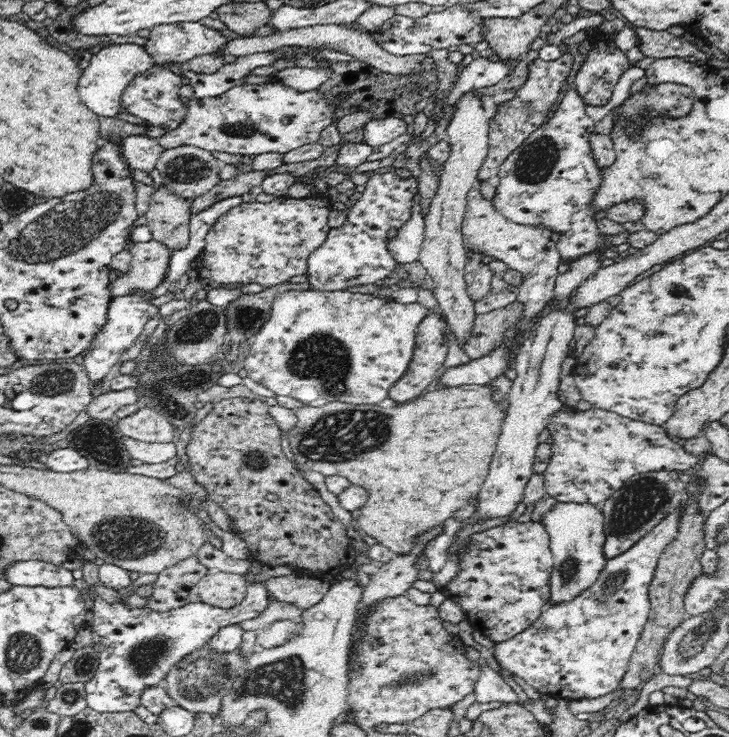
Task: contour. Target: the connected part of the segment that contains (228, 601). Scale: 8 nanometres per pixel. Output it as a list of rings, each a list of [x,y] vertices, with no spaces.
[[[208,572],[196,584],[201,602],[228,610],[238,606],[246,596],[249,583],[244,575],[230,572]]]

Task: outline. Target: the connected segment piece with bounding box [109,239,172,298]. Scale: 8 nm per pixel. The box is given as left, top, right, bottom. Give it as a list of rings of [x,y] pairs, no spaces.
[[[157,240],[134,244],[126,274],[120,274],[110,284],[110,296],[126,296],[138,291],[154,290],[167,275],[172,250]]]

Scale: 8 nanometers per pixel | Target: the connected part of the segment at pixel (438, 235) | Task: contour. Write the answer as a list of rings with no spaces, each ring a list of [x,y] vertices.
[[[468,91],[455,104],[448,128],[449,157],[443,164],[438,188],[425,216],[424,238],[417,261],[432,277],[432,292],[438,301],[437,309],[445,315],[450,332],[464,346],[474,327],[475,302],[467,291],[465,266],[468,252],[463,245],[462,222],[467,208],[467,194],[479,184],[477,179],[484,159],[489,153],[489,119],[484,116],[484,108],[476,91]]]

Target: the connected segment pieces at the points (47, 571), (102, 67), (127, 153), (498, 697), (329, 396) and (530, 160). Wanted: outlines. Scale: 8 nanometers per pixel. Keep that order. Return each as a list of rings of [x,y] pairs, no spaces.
[[[25,560],[9,564],[4,571],[4,580],[14,586],[46,586],[56,588],[70,586],[76,578],[72,570],[62,565],[40,560]]]
[[[134,43],[108,45],[91,58],[88,67],[81,73],[78,94],[92,112],[99,116],[115,117],[122,111],[122,93],[128,83],[136,78],[136,75],[146,72],[154,65],[154,59],[142,45]]]
[[[128,136],[123,140],[122,153],[131,168],[144,170],[156,176],[155,166],[159,155],[165,150],[154,138],[144,136]]]
[[[480,658],[477,663],[480,666],[479,677],[473,690],[476,702],[488,704],[488,702],[516,703],[518,695],[514,693],[504,679],[492,668],[486,665],[486,661]]]
[[[308,289],[302,291],[288,290],[278,293],[271,304],[270,318],[268,318],[264,327],[260,328],[260,331],[249,340],[249,351],[247,356],[242,359],[245,363],[244,369],[246,369],[248,377],[252,378],[258,385],[268,388],[276,395],[300,400],[305,406],[322,407],[330,402],[344,402],[352,405],[378,404],[380,400],[389,398],[390,386],[396,384],[395,382],[400,381],[400,378],[403,378],[404,374],[406,374],[406,370],[408,370],[413,358],[418,326],[429,311],[417,301],[412,304],[400,304],[392,300],[382,304],[382,300],[376,298],[373,294],[352,293],[349,291],[322,292]]]
[[[574,85],[566,86],[564,93],[565,96],[560,102],[558,110],[549,119],[549,122],[540,126],[524,140],[500,165],[498,171],[500,184],[496,187],[491,203],[500,214],[516,224],[543,226],[551,232],[561,234],[556,246],[562,260],[565,261],[588,254],[592,250],[604,248],[604,246],[612,246],[613,248],[625,243],[630,233],[628,230],[624,230],[618,235],[602,235],[598,232],[597,220],[594,219],[597,210],[592,207],[592,200],[594,200],[594,194],[598,192],[600,182],[602,182],[603,170],[596,166],[589,141],[590,136],[595,132],[595,123],[586,115],[586,111],[584,111],[586,105]]]

